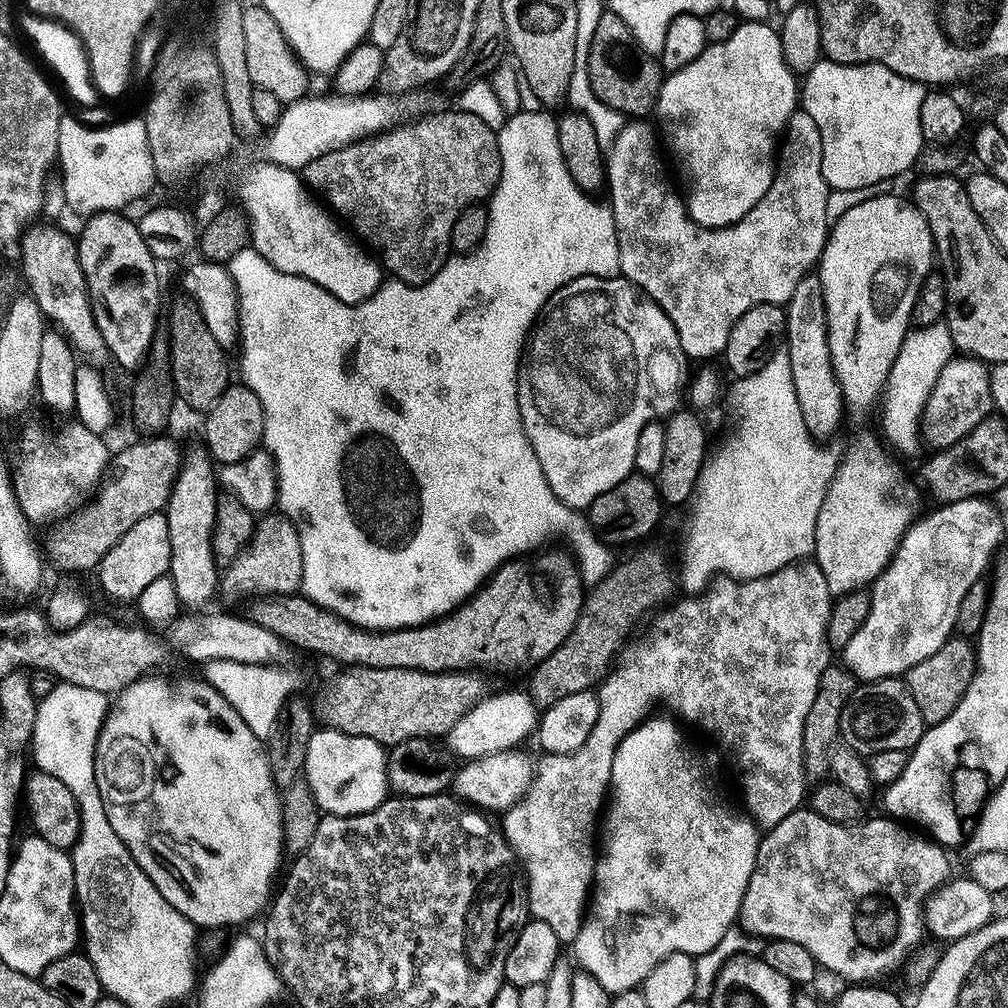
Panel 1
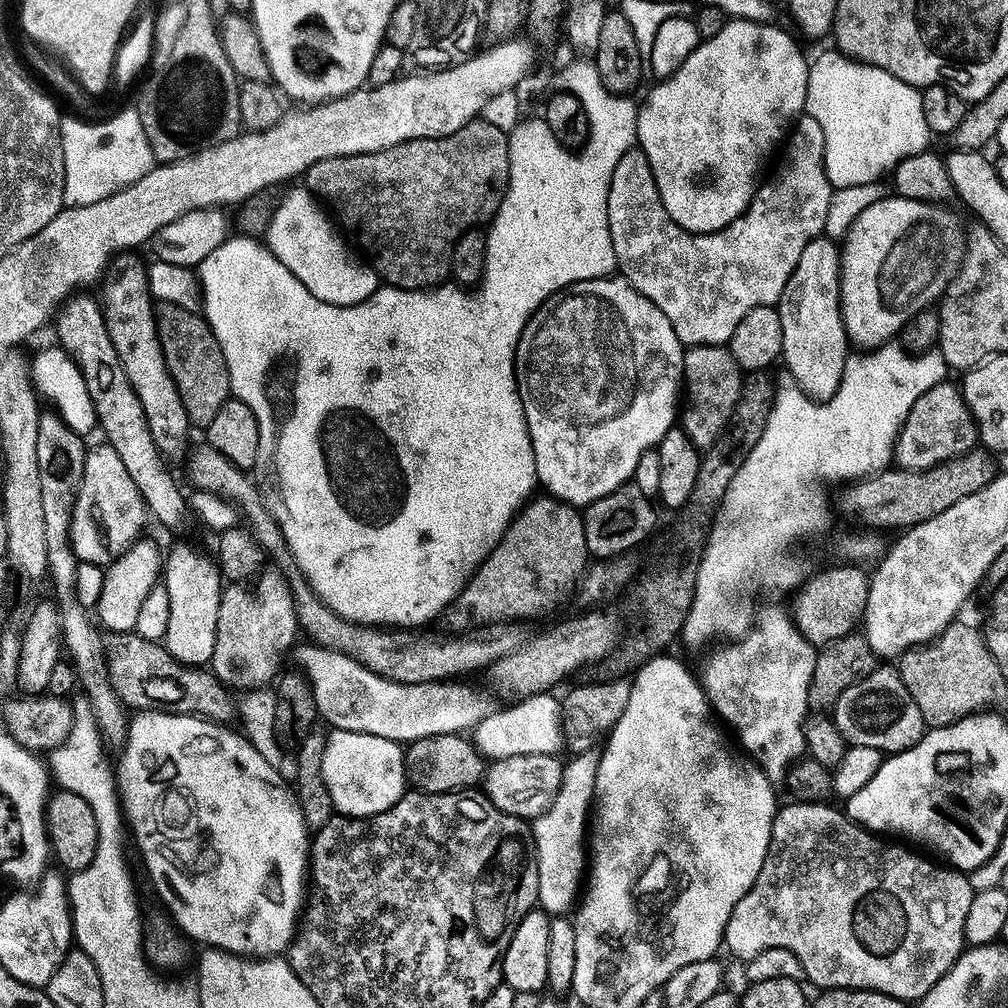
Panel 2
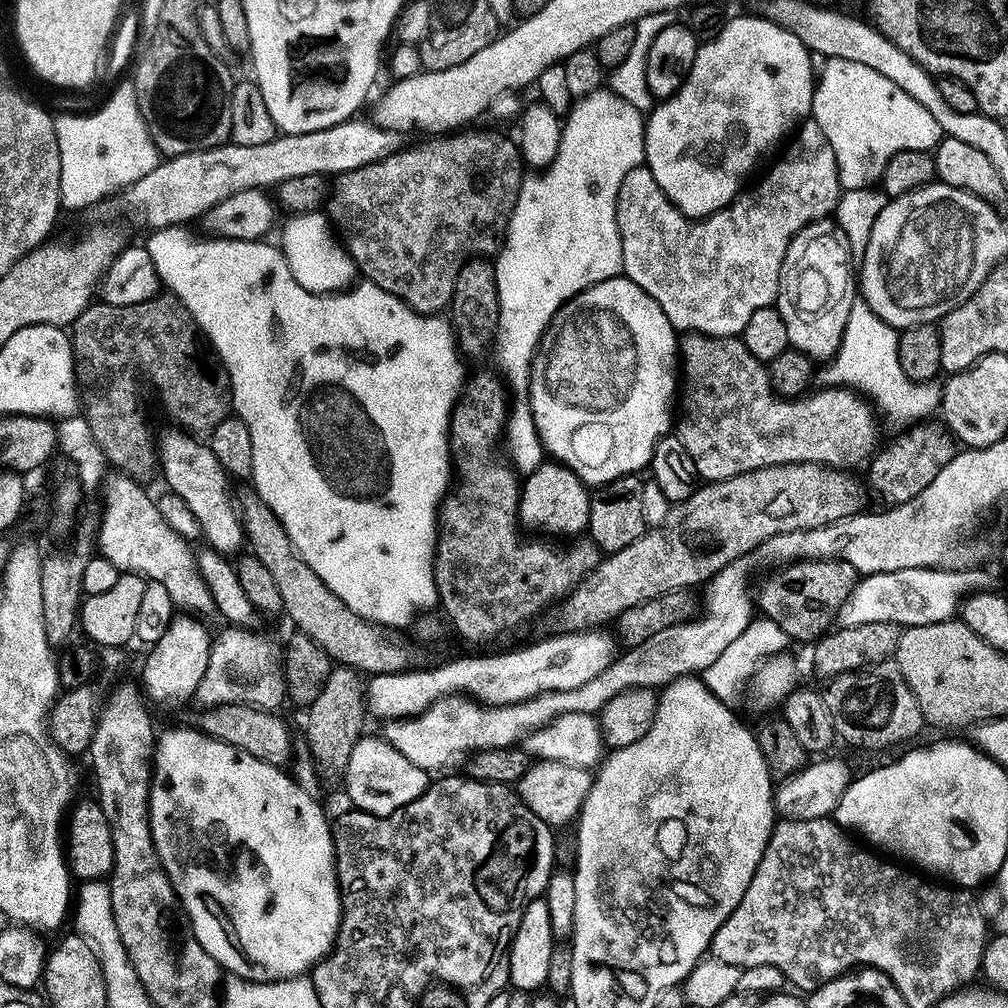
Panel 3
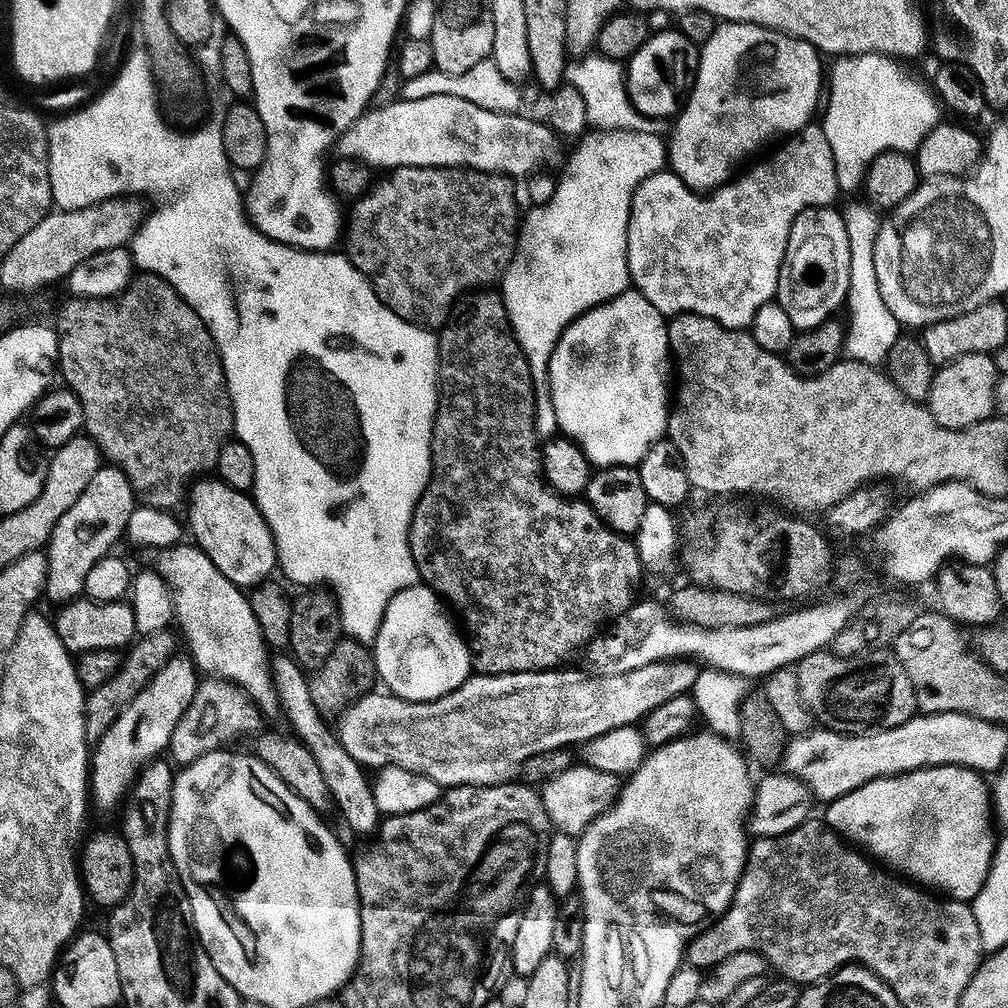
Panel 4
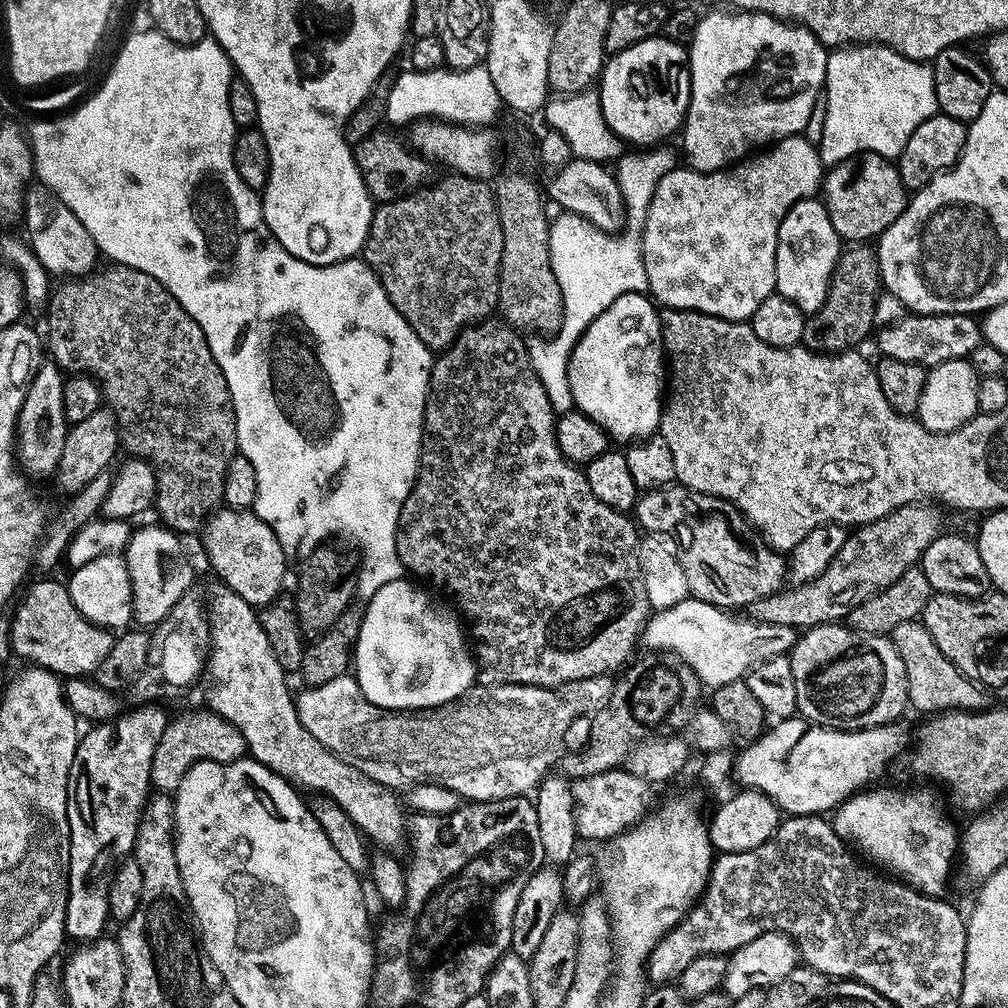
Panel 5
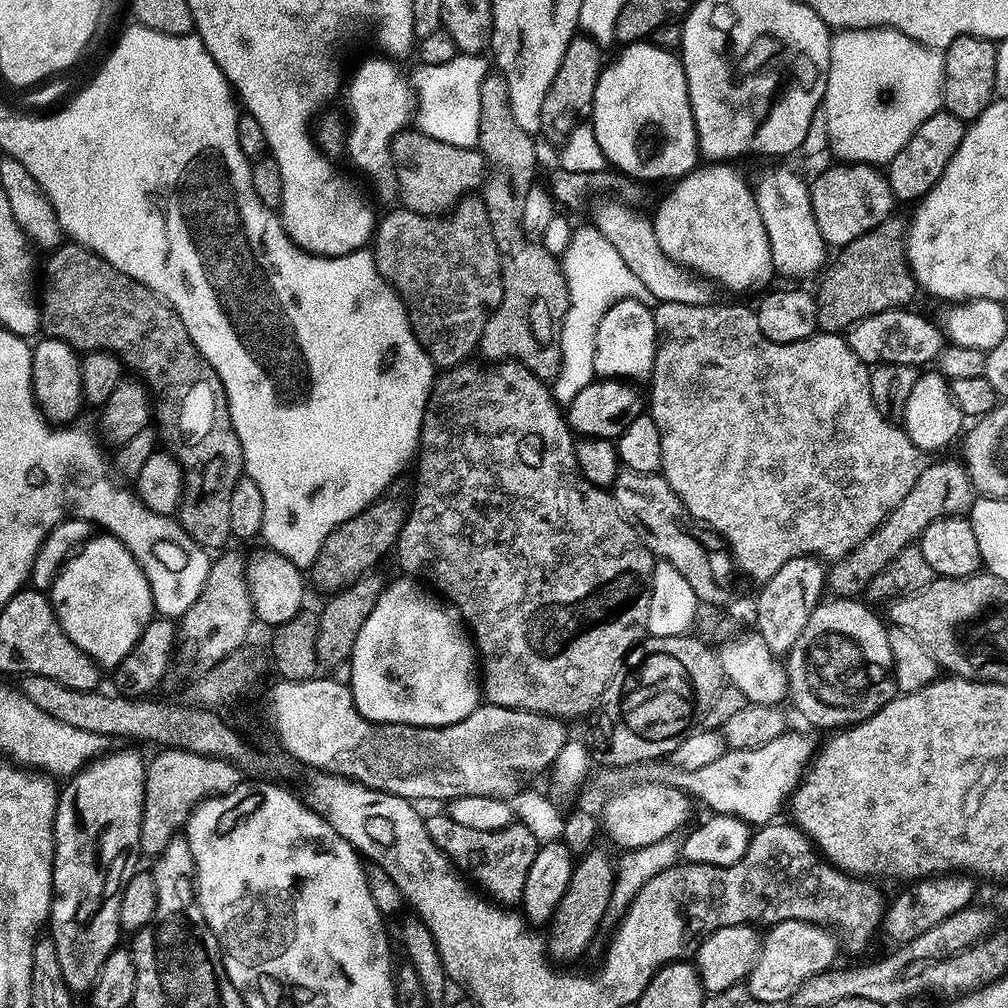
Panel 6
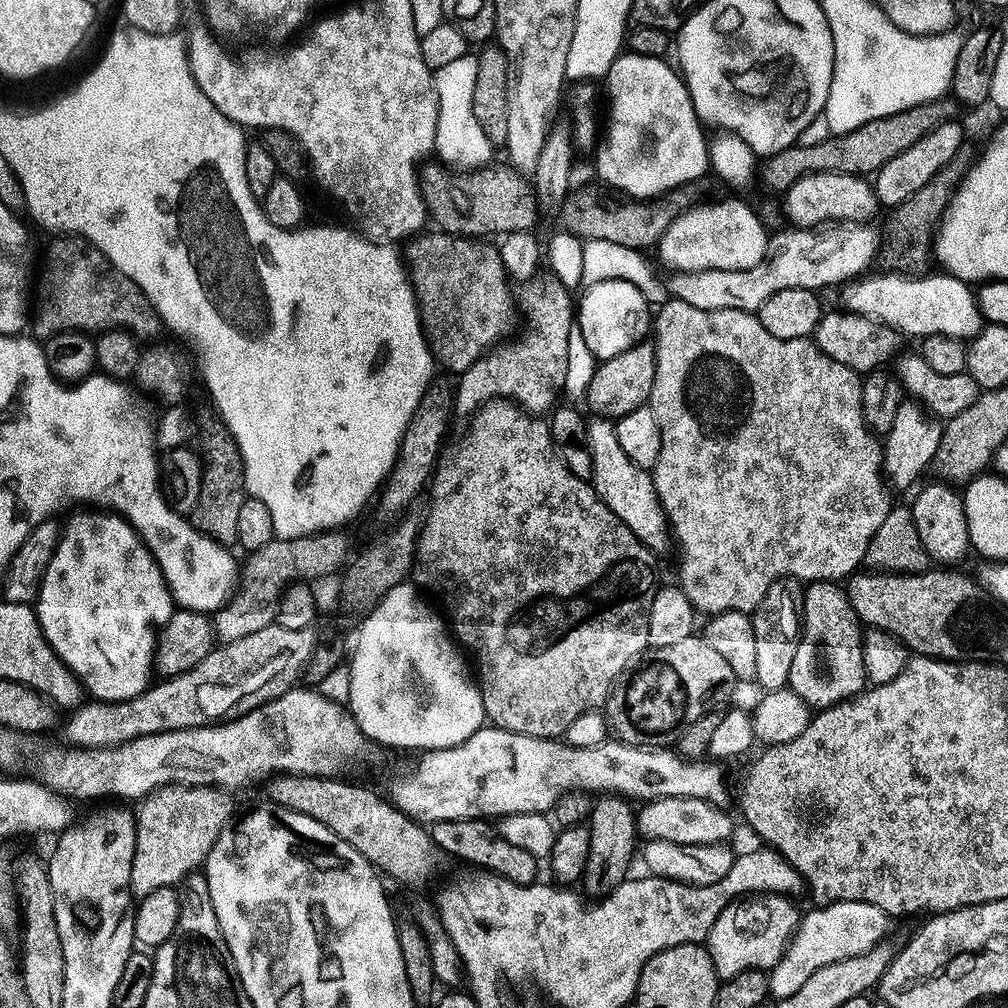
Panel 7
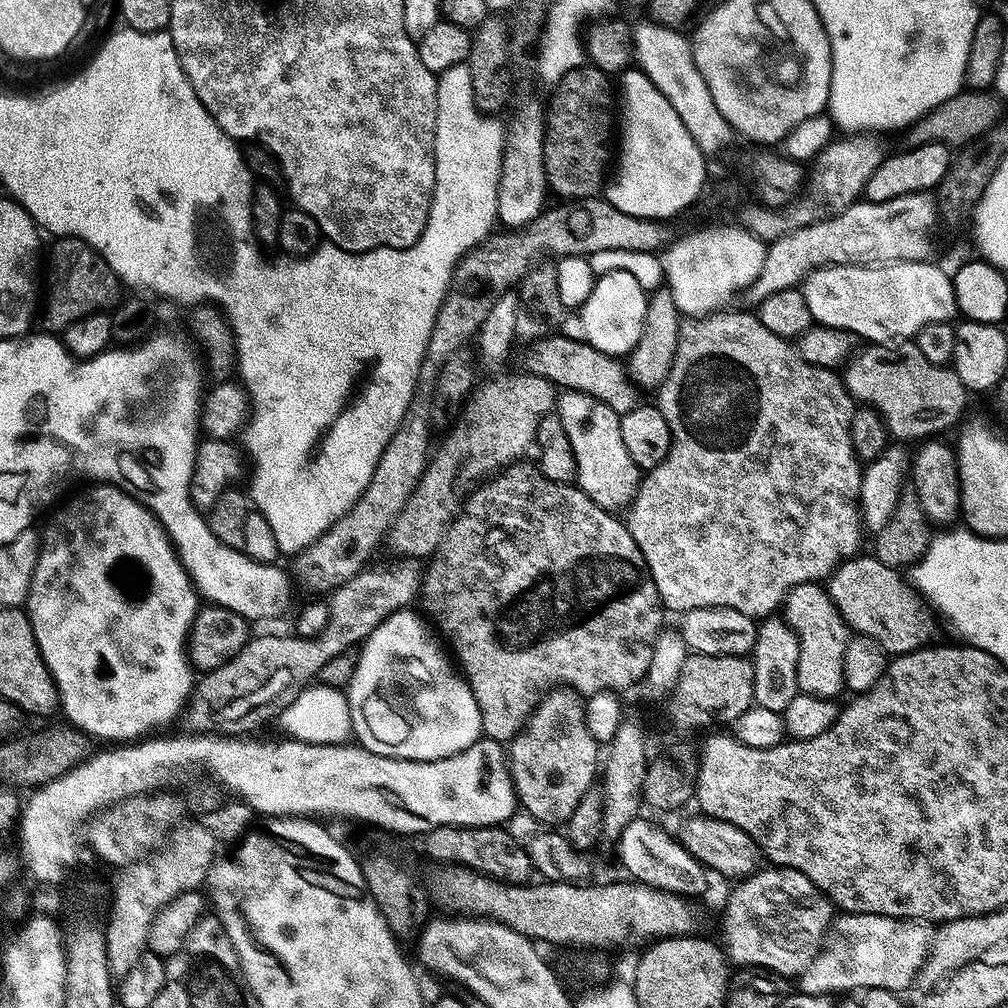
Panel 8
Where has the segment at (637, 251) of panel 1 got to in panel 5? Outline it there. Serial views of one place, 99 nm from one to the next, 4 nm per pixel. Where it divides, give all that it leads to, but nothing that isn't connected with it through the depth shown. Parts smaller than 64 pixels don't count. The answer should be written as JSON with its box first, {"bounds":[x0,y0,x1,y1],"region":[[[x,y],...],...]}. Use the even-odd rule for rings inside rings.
{"bounds":[640,134,826,321],"region":[[[801,134],[775,141],[767,150],[761,151],[727,170],[696,172],[687,166],[677,166],[660,179],[652,199],[646,205],[648,213],[644,216],[644,232],[642,231],[640,236],[640,255],[644,257],[644,269],[648,279],[647,291],[657,305],[663,306],[665,304],[663,307],[668,310],[685,308],[688,312],[705,312],[723,320],[751,321],[754,310],[758,310],[758,306],[767,296],[776,292],[776,247],[778,246],[778,230],[782,218],[799,200],[815,197],[819,193],[816,191],[819,188],[821,191],[826,180],[826,165],[820,155],[820,149],[813,141],[811,144],[806,137],[807,135]]]}

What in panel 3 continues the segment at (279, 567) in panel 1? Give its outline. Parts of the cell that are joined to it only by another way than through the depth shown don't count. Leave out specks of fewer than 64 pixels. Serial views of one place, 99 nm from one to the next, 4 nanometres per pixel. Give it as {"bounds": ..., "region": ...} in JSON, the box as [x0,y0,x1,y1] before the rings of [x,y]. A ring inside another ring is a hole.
{"bounds":[194,627,286,710],"region":[[[225,627],[225,632],[212,641],[210,658],[206,662],[206,674],[202,674],[202,682],[194,697],[200,706],[215,706],[217,704],[253,704],[255,708],[265,710],[279,709],[280,703],[285,703],[286,687],[281,669],[278,667],[278,644],[266,637],[260,636],[259,631],[249,631],[247,628]]]}

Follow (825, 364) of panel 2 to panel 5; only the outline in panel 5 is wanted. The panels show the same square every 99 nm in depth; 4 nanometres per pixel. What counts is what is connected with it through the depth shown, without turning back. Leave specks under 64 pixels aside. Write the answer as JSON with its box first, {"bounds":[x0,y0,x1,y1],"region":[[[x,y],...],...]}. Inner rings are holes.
{"bounds":[776,198,842,312],"region":[[[820,198],[799,200],[784,215],[778,230],[776,292],[794,302],[801,312],[816,312],[826,302],[841,257],[842,241],[834,230],[827,203]]]}

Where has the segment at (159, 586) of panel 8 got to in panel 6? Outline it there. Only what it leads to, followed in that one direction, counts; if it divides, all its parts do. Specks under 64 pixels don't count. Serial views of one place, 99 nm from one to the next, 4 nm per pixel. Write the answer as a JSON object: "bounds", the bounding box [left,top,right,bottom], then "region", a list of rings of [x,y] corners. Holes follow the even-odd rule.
{"bounds":[50,534,154,670],"region":[[[111,534],[93,535],[73,552],[52,583],[50,599],[64,633],[104,670],[116,669],[128,657],[142,630],[154,619],[152,591],[142,566]]]}

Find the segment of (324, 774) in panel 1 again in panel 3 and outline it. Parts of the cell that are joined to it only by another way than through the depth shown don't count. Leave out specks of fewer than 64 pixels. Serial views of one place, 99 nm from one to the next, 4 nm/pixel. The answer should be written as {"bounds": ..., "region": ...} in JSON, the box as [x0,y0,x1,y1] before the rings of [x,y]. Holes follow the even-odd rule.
{"bounds":[343,735,430,816],"region":[[[361,735],[360,741],[350,750],[348,769],[344,771],[343,787],[348,787],[353,809],[375,816],[389,816],[394,810],[414,802],[430,783],[429,773],[406,758],[399,747],[387,744],[376,736]]]}

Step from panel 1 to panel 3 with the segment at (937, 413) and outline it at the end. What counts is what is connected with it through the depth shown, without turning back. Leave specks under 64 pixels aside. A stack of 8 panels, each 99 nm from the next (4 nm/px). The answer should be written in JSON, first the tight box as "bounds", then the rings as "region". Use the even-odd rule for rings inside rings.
{"bounds":[867,420,958,505],"region":[[[928,420],[909,427],[912,429],[902,433],[889,446],[883,445],[869,461],[867,485],[881,494],[885,505],[902,504],[920,494],[943,466],[955,457],[958,451],[955,439],[941,421],[934,421]]]}

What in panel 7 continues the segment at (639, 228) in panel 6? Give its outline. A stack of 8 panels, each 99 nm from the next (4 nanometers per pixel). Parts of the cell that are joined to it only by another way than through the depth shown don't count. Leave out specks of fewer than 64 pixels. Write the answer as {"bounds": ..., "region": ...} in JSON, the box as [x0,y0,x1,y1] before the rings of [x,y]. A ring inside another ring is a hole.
{"bounds":[669,222,882,313],"region":[[[833,222],[817,224],[814,228],[789,227],[789,232],[773,235],[768,241],[768,250],[764,257],[754,266],[742,270],[718,270],[711,268],[706,271],[675,273],[669,281],[669,293],[677,300],[690,303],[700,310],[742,310],[743,312],[759,313],[762,302],[766,298],[778,294],[778,290],[794,290],[795,288],[810,288],[821,290],[831,284],[837,286],[863,277],[868,266],[881,255],[882,241],[868,222]]]}

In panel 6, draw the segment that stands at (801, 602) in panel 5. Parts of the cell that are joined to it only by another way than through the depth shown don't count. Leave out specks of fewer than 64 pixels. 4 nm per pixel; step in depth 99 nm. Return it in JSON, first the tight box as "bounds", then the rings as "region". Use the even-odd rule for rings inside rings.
{"bounds":[827,459,973,598],"region":[[[959,459],[927,463],[918,474],[914,486],[910,486],[910,494],[906,494],[906,498],[902,498],[902,502],[890,510],[888,517],[853,552],[835,561],[827,569],[827,591],[832,591],[829,593],[836,598],[859,597],[870,581],[882,574],[890,562],[894,562],[894,557],[900,551],[913,547],[919,541],[930,522],[938,522],[938,518],[947,516],[967,517],[971,513],[973,499],[972,479]]]}

